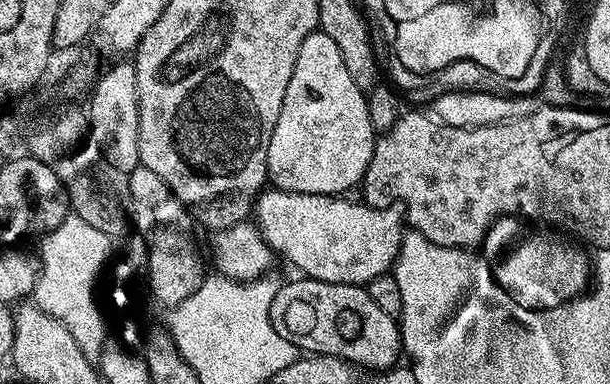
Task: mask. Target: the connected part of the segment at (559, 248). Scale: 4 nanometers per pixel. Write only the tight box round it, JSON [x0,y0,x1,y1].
[480,215,592,309]

